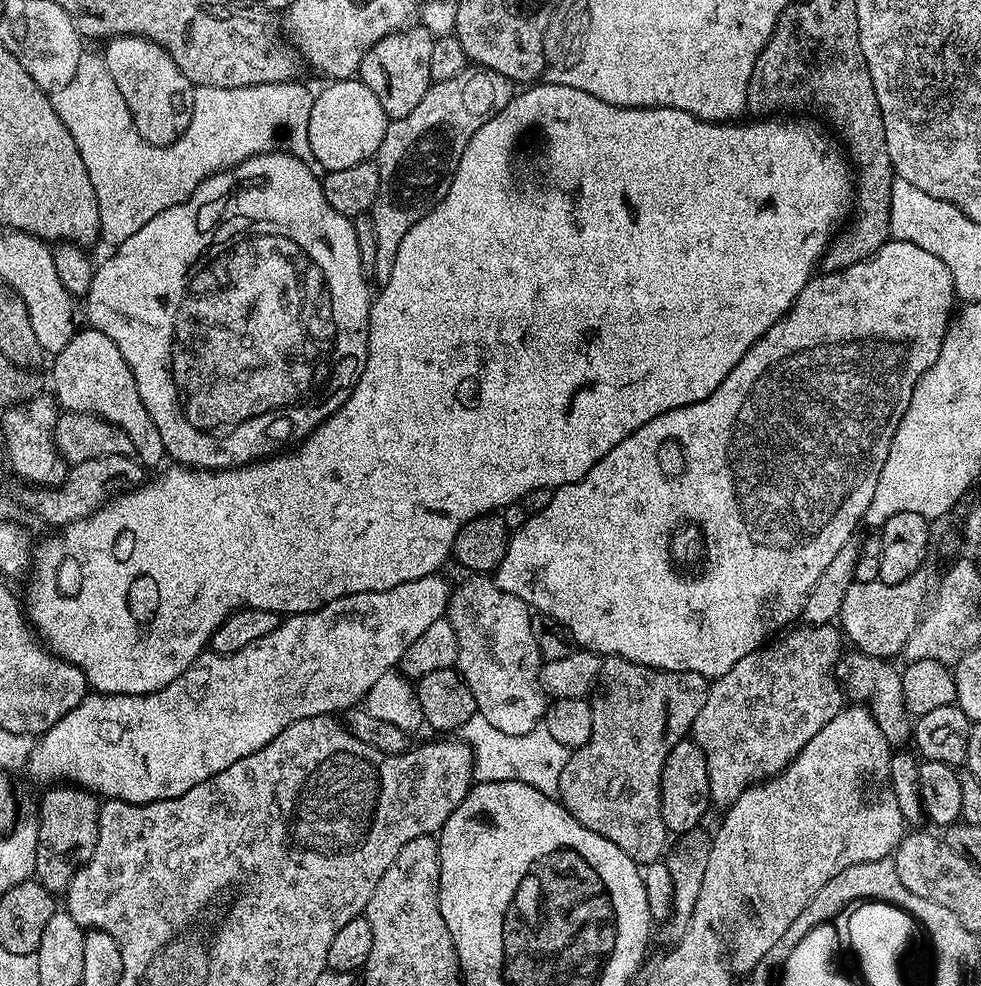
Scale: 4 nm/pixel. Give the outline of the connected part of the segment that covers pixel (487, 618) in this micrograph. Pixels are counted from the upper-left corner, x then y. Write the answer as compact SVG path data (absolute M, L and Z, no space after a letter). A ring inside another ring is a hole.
M476 574L448 599L447 620L458 634L455 667L474 694L476 711L504 734L530 734L544 718L546 697L540 689L540 651L534 642L532 617L527 604L506 594L495 579Z

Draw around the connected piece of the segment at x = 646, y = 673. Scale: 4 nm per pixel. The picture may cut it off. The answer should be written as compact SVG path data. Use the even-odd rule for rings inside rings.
M606 656L600 661L600 677L596 679L590 700L594 730L590 730L590 742L569 755L562 769L558 799L571 816L586 826L586 830L594 830L594 834L610 838L618 850L634 861L659 861L669 847L670 833L666 822L662 822L660 805L662 770L670 750L674 750L674 746L691 733L694 718L698 718L698 710L702 710L702 702L706 702L709 683L709 677L702 674L667 672L635 664L621 656Z

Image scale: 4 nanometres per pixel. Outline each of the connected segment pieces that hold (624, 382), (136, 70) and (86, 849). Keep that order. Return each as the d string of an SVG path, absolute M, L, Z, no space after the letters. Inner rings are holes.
M536 82L536 83L533 83L533 84L532 84L532 85L531 85L531 86L528 86L528 87L525 87L525 88L524 88L524 89L523 89L523 90L520 90L520 91L517 91L517 92L516 92L516 93L515 93L515 95L513 95L513 97L512 97L512 100L511 100L511 101L510 101L510 102L506 102L506 106L505 106L505 107L504 107L504 108L503 108L503 109L502 109L502 110L498 110L498 114L494 114L494 115L493 115L493 116L492 116L492 117L491 117L491 118L490 118L490 119L489 119L489 120L488 120L488 121L487 121L487 122L486 122L486 123L485 123L485 124L484 124L484 125L483 125L483 126L482 126L482 127L481 127L481 128L480 128L480 129L479 129L479 130L478 130L478 134L474 134L474 138L470 138L470 142L469 142L469 143L468 143L468 145L467 145L467 146L466 146L466 150L462 150L462 158L461 158L461 159L460 159L460 161L459 161L459 162L458 162L458 170L457 170L457 171L456 171L456 173L455 173L455 174L454 174L454 178L453 178L453 179L452 179L452 181L451 181L451 182L450 182L450 190L446 190L446 198L442 198L442 202L438 202L438 203L437 203L437 204L435 204L435 205L434 205L434 206L433 206L433 208L432 208L432 209L431 209L431 210L429 210L429 211L428 211L428 213L427 213L427 214L426 214L426 215L425 215L425 216L424 216L424 217L422 217L422 218L421 218L421 220L419 220L419 221L418 221L418 222L414 222L414 226L410 226L410 231L408 231L408 232L407 232L407 234L406 234L406 238L402 238L402 246L398 246L398 254L397 254L397 255L396 255L396 257L395 257L395 258L394 258L394 270L390 270L390 282L386 282L386 283L385 283L385 284L384 284L384 285L383 285L383 286L382 286L382 287L381 287L381 288L380 288L380 289L379 289L379 291L380 291L380 293L378 293L378 294L377 294L377 296L376 296L376 293L375 293L375 296L374 296L374 299L373 299L373 300L372 300L372 301L371 301L371 304L370 304L370 307L369 307L369 310L368 310L368 357L367 357L367 358L366 358L366 366L365 366L365 367L364 367L364 369L363 369L363 370L362 370L362 374L361 374L361 375L360 375L360 377L359 377L359 378L358 378L358 382L357 382L357 383L356 383L356 385L355 385L355 386L354 386L354 390L353 390L353 391L352 391L352 393L351 393L351 394L350 394L350 398L346 398L346 402L345 402L345 403L344 403L344 405L343 405L343 406L342 406L342 407L340 407L340 409L339 409L339 410L337 410L337 411L336 411L336 412L335 412L335 414L334 414L334 415L332 415L332 416L331 416L331 417L330 417L330 418L326 418L326 419L325 419L325 420L323 420L323 421L322 421L322 423L320 423L320 424L319 424L319 426L318 426L318 427L316 427L316 428L315 428L315 429L314 429L314 431L312 431L312 432L311 432L311 434L310 434L310 435L308 435L308 436L306 436L306 437L303 437L303 439L301 439L301 440L300 440L300 441L299 441L299 443L297 443L297 444L296 444L296 445L295 445L295 448L296 448L296 447L297 447L297 448L296 448L296 452L288 452L288 451L292 451L292 450L284 450L284 451L281 451L281 452L280 452L280 453L279 453L279 454L277 454L277 455L275 455L275 456L270 456L270 457L267 457L267 458L263 458L263 459L260 459L260 460L257 460L257 461L255 461L255 462L253 462L253 463L250 463L250 464L242 464L242 465L240 465L240 467L239 467L239 468L217 468L217 469L215 469L215 470L213 470L213 469L210 469L210 468L190 468L190 467L187 467L187 466L171 466L171 467L172 467L172 468L168 468L168 467L165 467L165 468L164 468L164 469L163 469L163 470L160 470L160 471L164 471L164 470L165 470L165 472L160 472L160 473L158 473L158 474L157 474L157 476L156 476L156 477L154 477L154 478L153 478L153 480L152 480L152 477L151 477L151 478L148 478L148 479L145 479L145 481L144 481L144 483L142 483L142 484L138 484L138 485L136 485L136 487L134 487L134 488L129 488L129 489L127 489L127 490L125 490L125 491L123 491L123 492L121 492L121 493L120 493L120 495L119 495L119 496L113 496L113 497L111 497L111 499L109 499L109 501L108 501L108 503L107 503L107 504L104 504L104 505L102 505L102 507L101 507L101 508L99 508L99 509L98 509L98 511L97 511L97 512L91 512L91 513L90 513L90 515L88 515L88 516L87 516L87 518L86 518L86 519L84 519L84 520L74 520L74 521L72 521L72 522L70 522L70 523L69 523L69 524L65 524L65 525L63 525L63 527L61 527L61 528L60 528L60 529L59 529L59 530L56 530L56 531L53 531L53 532L56 532L56 533L54 533L54 534L53 534L53 536L48 536L48 537L46 537L46 538L45 538L45 540L44 540L44 541L42 541L42 542L41 542L41 544L40 544L40 541L39 541L39 543L37 543L37 544L36 544L36 545L35 545L35 548L34 548L34 555L33 555L33 557L32 557L32 566L31 566L31 569L30 569L30 575L29 575L29 576L28 576L28 577L27 577L27 580L28 580L28 579L29 579L29 580L28 580L28 593L26 593L26 594L25 594L25 596L22 596L22 600L23 600L23 603L24 603L24 604L25 604L25 605L26 605L26 616L27 616L27 619L28 619L28 620L29 620L29 621L30 621L30 623L31 623L31 625L32 625L32 627L33 627L33 629L35 629L35 631L36 631L36 632L37 632L37 633L38 633L38 636L39 636L39 639L40 639L40 640L41 640L41 641L43 641L43 643L44 643L44 644L45 644L45 645L46 645L46 647L47 647L47 649L48 649L48 651L49 651L49 652L53 652L53 653L54 653L54 654L55 654L55 655L56 655L56 656L60 656L60 657L62 657L62 659L64 659L64 660L65 660L65 661L66 661L66 662L70 662L70 663L71 663L71 664L73 664L73 665L74 665L74 666L78 666L78 670L82 670L82 674L86 674L86 678L87 678L87 679L88 679L88 686L89 686L89 689L92 689L92 690L95 690L95 691L96 691L96 692L97 692L97 693L100 693L100 694L103 694L103 695L106 695L106 696L145 696L145 695L146 695L146 694L150 694L150 693L151 693L151 692L157 692L157 691L158 691L158 690L162 690L162 686L170 686L170 682L174 682L174 678L178 678L178 677L179 677L179 676L181 676L181 675L182 675L182 673L184 673L184 672L185 672L185 670L187 670L187 668L188 668L188 667L189 667L189 666L190 666L190 665L191 665L191 664L192 664L192 663L194 663L194 661L196 661L196 659L197 659L197 658L198 658L198 657L199 657L199 656L200 656L200 654L201 654L201 652L203 652L203 651L205 651L205 649L207 649L207 648L208 648L208 647L209 647L209 644L210 644L210 641L211 641L211 639L212 639L212 634L213 634L213 632L214 632L214 630L216 630L216 629L217 629L217 628L218 628L218 626L220 626L220 625L221 625L221 624L222 624L222 622L223 622L223 621L224 621L224 620L225 620L225 618L227 618L227 617L228 617L228 616L229 616L229 615L230 615L230 614L231 614L231 613L232 613L232 612L237 612L237 611L238 611L238 610L239 610L239 608L257 608L257 609L258 609L258 610L270 610L270 611L271 611L271 612L278 612L278 613L281 613L281 614L295 614L295 613L297 613L297 612L313 612L313 611L314 611L314 610L318 610L318 609L319 609L319 608L321 608L321 607L322 607L322 606L326 606L326 605L327 605L327 604L329 604L329 603L330 603L330 602L334 602L334 601L335 601L335 600L337 600L337 599L338 599L338 598L342 598L342 597L343 597L343 596L346 596L346 595L348 595L348 594L358 594L358 593L359 593L359 592L381 592L381 591L382 591L382 590L390 590L390 589L391 589L391 588L393 588L393 587L394 587L394 586L402 586L402 582L414 582L414 581L415 581L415 580L417 580L417 579L418 579L418 578L426 578L426 577L427 577L427 576L431 576L431 575L433 575L433 574L436 574L436 573L439 573L439 572L440 572L440 571L441 571L441 569L440 569L440 567L442 567L442 566L443 566L443 564L444 564L444 563L446 563L446 562L447 562L447 560L450 560L450 557L451 557L451 556L452 556L452 547L453 547L453 546L454 546L454 538L455 538L455 537L456 537L456 535L457 535L457 534L458 534L458 530L459 530L459 529L460 529L460 527L462 527L462 525L463 525L463 524L465 524L465 523L466 523L466 522L470 522L470 521L471 521L471 520L472 520L472 519L473 519L473 518L475 518L475 517L476 517L476 516L486 516L486 515L489 515L489 514L492 514L492 513L495 513L495 512L496 512L496 511L497 511L497 510L503 510L503 509L504 509L504 508L506 508L506 507L508 507L508 506L510 506L510 505L511 505L511 504L514 504L514 503L517 503L517 502L520 502L520 501L523 501L523 498L524 498L524 496L525 496L525 495L526 495L526 494L530 494L530 490L538 490L538 489L539 489L539 488L551 488L551 489L553 489L553 490L555 490L555 489L558 489L558 488L560 488L560 487L562 487L562 486L563 486L563 485L564 485L564 484L573 484L573 483L574 483L574 482L578 482L578 481L579 481L579 480L580 480L580 479L582 479L582 478L583 478L583 477L584 477L584 475L586 475L586 473L588 473L588 472L589 472L589 471L590 471L590 470L591 470L591 468L593 468L593 467L594 467L594 465L596 465L596 464L597 464L597 463L598 463L598 461L599 461L599 460L601 460L601 459L602 459L602 458L606 458L606 454L610 454L610 450L614 450L614 446L618 446L618 442L622 442L622 441L623 441L623 440L625 440L625 438L627 438L627 436L629 436L629 435L630 435L630 434L634 434L634 430L638 430L638 429L639 429L639 428L641 428L641 426L643 426L643 425L644 425L644 424L645 424L645 423L646 423L646 422L650 422L650 418L658 418L658 414L666 414L666 413L667 413L667 412L669 412L669 411L670 411L670 410L674 410L674 409L675 409L675 408L681 408L681 407L682 407L682 406L690 406L690 405L691 405L691 404L693 404L693 403L694 403L694 402L702 402L702 401L703 401L703 400L705 400L705 398L707 398L707 396L709 396L709 395L710 395L710 394L714 394L714 390L718 390L718 386L722 386L722 382L723 382L723 381L724 381L724 379L725 379L725 378L726 378L726 374L730 374L730 370L734 370L734 366L738 366L738 362L742 362L742 354L746 354L746 350L750 350L750 346L754 346L754 342L758 342L758 341L759 341L759 340L760 340L760 339L762 339L762 338L763 338L763 337L764 337L764 335L765 335L765 334L766 334L766 332L767 332L767 331L768 331L768 330L770 330L770 328L771 328L771 327L772 327L772 326L774 326L774 324L775 324L775 323L776 323L776 322L778 322L778 321L779 321L779 320L780 320L780 319L781 319L781 318L783 318L783 317L784 317L784 315L785 315L785 314L786 314L786 313L788 313L788 311L789 311L789 310L790 310L790 309L792 309L792 303L793 303L793 302L794 302L794 301L795 301L795 300L797 300L797 298L798 298L798 297L800 297L800 292L801 292L801 291L802 291L802 289L803 289L803 288L804 288L804 287L806 287L806 286L807 286L807 285L808 285L808 282L809 282L809 280L811 280L811 279L812 279L812 277L813 277L813 275L814 275L814 273L815 273L815 272L816 272L816 271L817 271L817 268L818 268L818 265L819 265L819 264L820 264L820 263L821 263L821 260L822 260L822 257L823 257L823 254L824 254L824 252L825 252L825 250L826 250L826 249L827 249L827 248L828 248L828 245L829 245L829 243L830 243L830 241L831 241L831 239L832 239L832 237L833 237L833 235L834 235L834 229L835 229L835 228L836 228L836 227L837 227L837 225L839 225L839 224L840 224L840 223L841 223L841 222L844 222L844 221L847 221L847 220L848 220L848 219L849 219L849 216L850 216L850 213L851 213L851 212L852 212L852 211L853 211L853 208L854 208L854 172L853 172L853 169L852 169L852 168L851 168L851 167L850 167L850 161L849 161L849 159L848 159L848 157L847 157L847 155L845 155L845 153L844 153L844 152L843 152L843 151L842 151L842 148L841 148L841 145L840 145L840 144L839 144L839 143L837 143L837 141L836 141L836 140L835 140L835 139L834 139L834 136L833 136L833 133L832 133L832 132L831 132L831 131L829 131L829 129L828 129L828 128L827 128L827 127L825 127L825 125L824 125L824 124L823 124L823 123L821 123L821 124L822 124L822 125L820 125L820 124L815 124L815 122L814 122L814 121L812 121L812 120L815 120L815 119L812 119L812 118L756 118L756 119L753 119L753 120L752 120L752 121L751 121L751 122L752 122L752 123L753 123L753 124L740 124L740 123L744 123L744 122L713 122L713 121L710 121L710 120L700 120L700 119L698 119L698 117L697 117L697 116L691 116L691 115L690 115L690 114L686 114L686 113L685 113L685 112L683 112L683 111L682 111L682 110L674 110L674 109L673 109L673 108L623 108L623 107L622 107L622 106L614 106L614 105L613 105L613 104L611 104L611 103L610 103L610 102L602 102L602 98L594 98L594 94L586 94L586 90L574 90L574 86L566 86L566 85L565 85L565 84L561 84L561 83L559 83L559 82L553 82L553 84L544 84L544 83L545 83L545 82ZM533 127L535 127L535 128L540 128L540 132L541 132L541 134L542 134L542 135L544 135L544 137L545 137L545 138L546 138L546 147L545 147L545 148L543 148L543 149L542 149L542 151L540 151L540 152L539 152L539 153L538 153L538 154L533 154L533 156L531 156L531 157L530 157L530 158L526 158L526 157L524 157L524 156L512 156L512 144L516 144L516 139L517 139L517 138L519 138L519 136L520 136L520 132L524 132L524 131L525 131L525 130L526 130L526 129L528 129L528 128L533 128Z
M114 36L102 48L106 66L126 98L138 134L151 144L172 144L188 128L194 86L162 46L144 36Z
M67 782L48 786L40 800L38 846L36 847L35 879L47 892L67 893L74 874L94 854L98 842L98 814L101 801L96 793Z

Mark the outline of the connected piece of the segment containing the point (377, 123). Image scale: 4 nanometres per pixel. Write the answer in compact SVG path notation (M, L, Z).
M359 78L351 80L333 80L325 83L321 92L315 93L310 110L310 150L312 160L321 164L321 169L333 172L346 170L346 166L358 166L358 162L372 160L376 151L382 146L382 138L390 123L386 110L382 110L382 102L378 102L374 90L366 86Z

